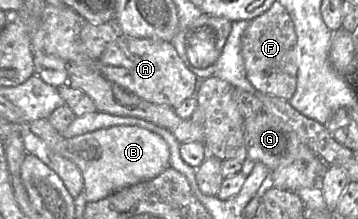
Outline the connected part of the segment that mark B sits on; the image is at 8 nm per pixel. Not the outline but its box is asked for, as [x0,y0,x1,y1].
[30,118,170,202]

